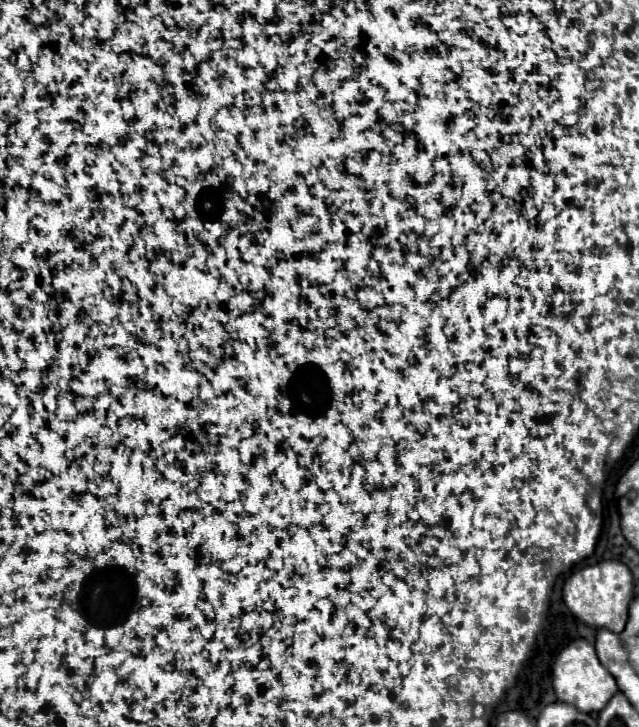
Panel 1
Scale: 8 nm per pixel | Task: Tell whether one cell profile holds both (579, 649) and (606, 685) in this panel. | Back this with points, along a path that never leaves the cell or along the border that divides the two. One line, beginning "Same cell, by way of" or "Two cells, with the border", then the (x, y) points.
Same cell, by way of (581, 674)

